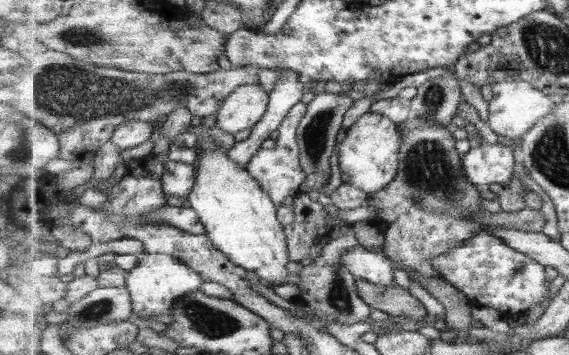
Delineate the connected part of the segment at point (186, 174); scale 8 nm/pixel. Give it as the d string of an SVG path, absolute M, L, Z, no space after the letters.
M169 160L165 163L163 175L164 192L169 195L186 198L195 186L194 164Z

